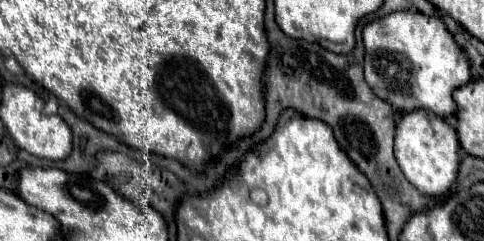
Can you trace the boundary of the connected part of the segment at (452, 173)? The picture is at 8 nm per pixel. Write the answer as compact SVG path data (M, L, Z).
M428 109L406 113L400 119L394 137L394 155L406 179L422 195L440 197L456 181L458 167L460 167L460 143L458 143L456 129L450 127L442 117L430 113Z

